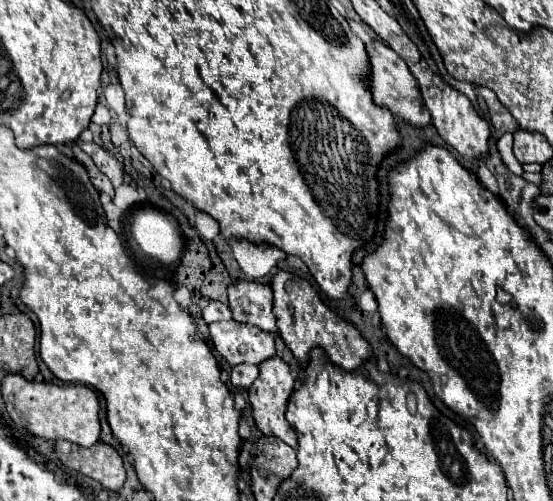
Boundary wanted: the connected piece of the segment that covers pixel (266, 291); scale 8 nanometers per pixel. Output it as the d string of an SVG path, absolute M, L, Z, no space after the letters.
M238 279L228 285L228 303L234 321L254 323L262 331L276 333L276 317L272 311L272 289L268 285Z

